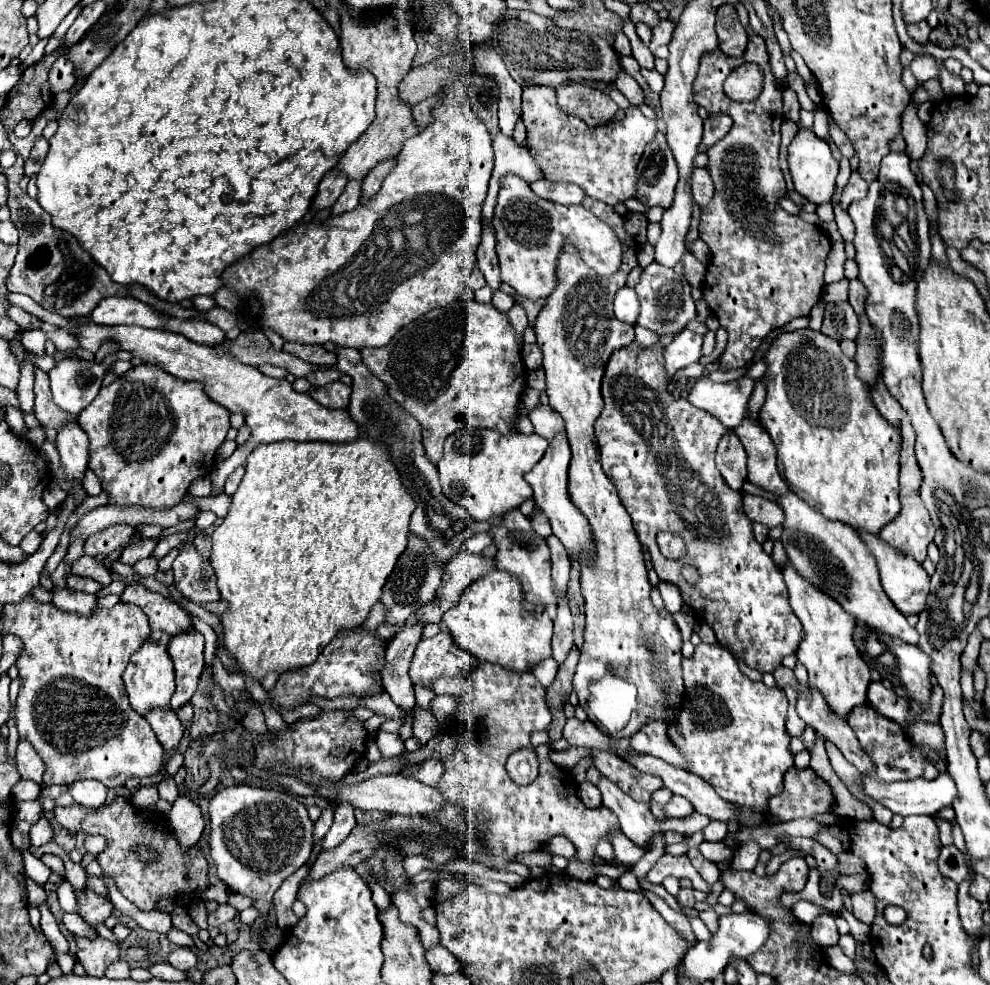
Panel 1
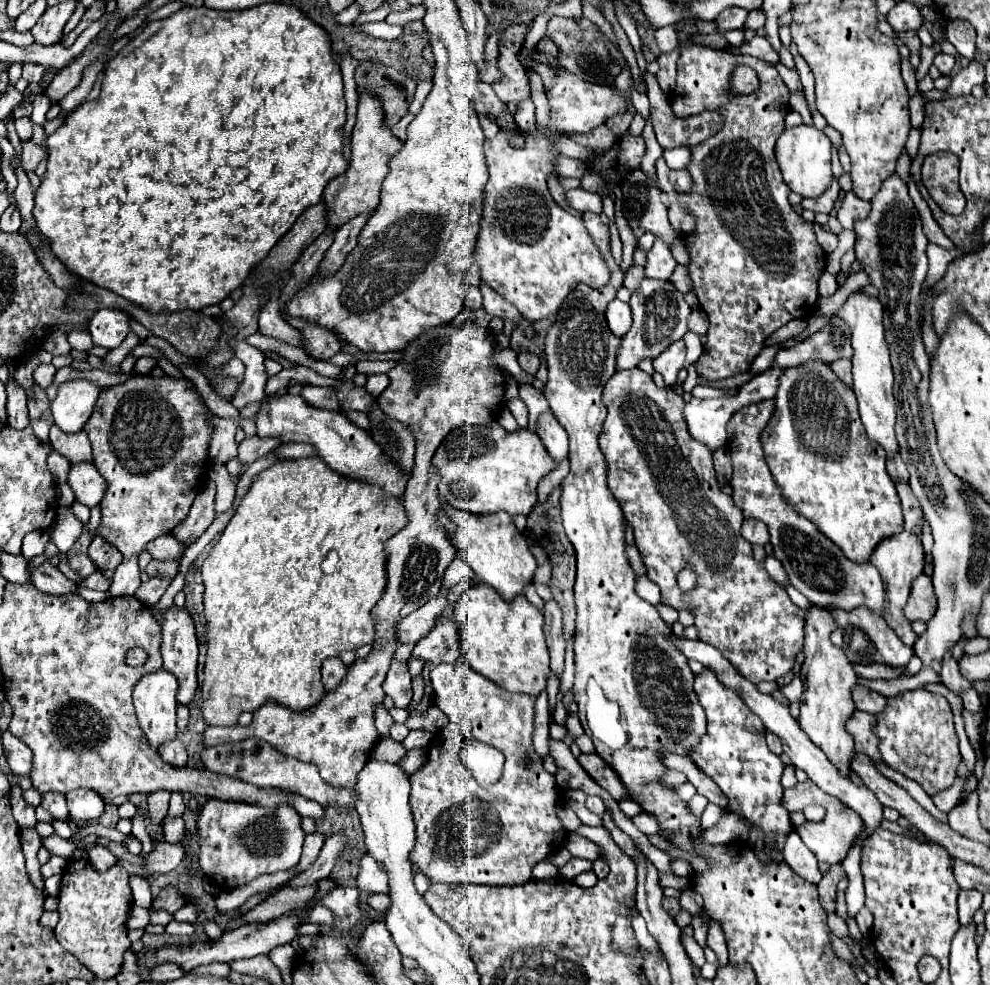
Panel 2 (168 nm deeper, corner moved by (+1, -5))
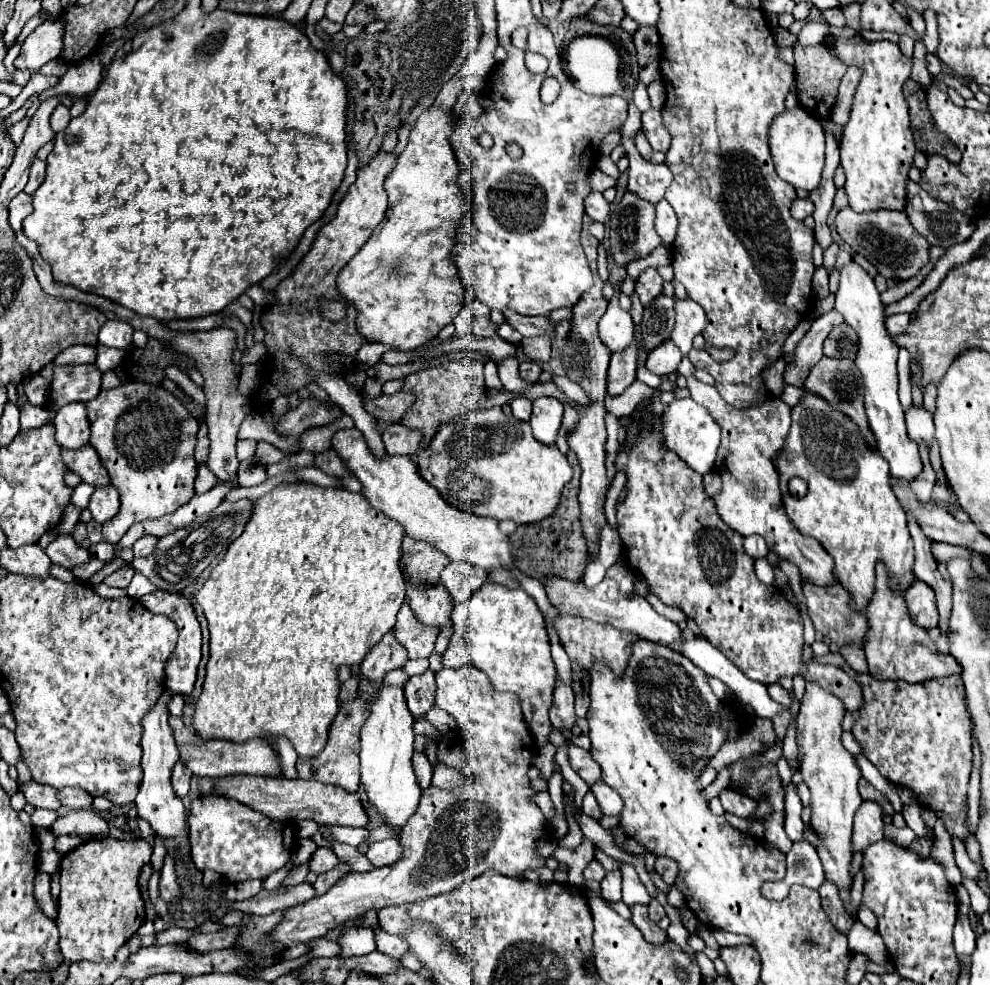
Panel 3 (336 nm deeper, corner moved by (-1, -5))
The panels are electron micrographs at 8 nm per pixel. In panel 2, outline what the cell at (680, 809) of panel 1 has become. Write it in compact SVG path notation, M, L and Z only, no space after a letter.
M640 813L640 815L636 815L636 817L632 817L632 823L642 831L642 833L646 833L646 835L650 835L650 833L656 833L656 821L654 819L650 819L650 815L646 815L646 813Z

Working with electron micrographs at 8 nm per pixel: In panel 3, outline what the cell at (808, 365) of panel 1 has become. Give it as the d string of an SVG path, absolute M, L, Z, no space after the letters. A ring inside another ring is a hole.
M804 393L800 403L792 407L792 429L784 441L784 447L778 451L774 465L780 475L782 501L786 507L786 515L792 519L796 529L804 535L818 539L824 549L836 561L836 577L848 593L852 593L856 609L864 609L874 593L874 565L876 561L884 561L890 571L890 581L894 587L906 587L914 581L912 561L914 547L912 537L906 527L906 513L900 507L898 497L892 493L888 461L878 453L878 449L870 447L860 433L860 427L842 411L834 409L826 399L814 393ZM792 477L802 477L808 481L808 495L798 499L788 493L786 483Z

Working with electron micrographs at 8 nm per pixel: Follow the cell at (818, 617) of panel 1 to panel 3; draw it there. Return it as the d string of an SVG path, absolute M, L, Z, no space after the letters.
M808 681L806 693L802 699L802 707L796 715L796 741L798 749L804 749L804 761L800 763L800 773L804 783L812 791L812 821L816 825L816 833L822 833L824 845L820 845L818 855L824 865L826 879L834 881L840 889L840 897L844 901L846 911L850 911L850 861L852 861L852 823L854 813L858 811L862 797L858 793L858 781L862 777L856 757L844 749L842 745L842 719L846 707L844 703L830 691L822 689L818 683Z

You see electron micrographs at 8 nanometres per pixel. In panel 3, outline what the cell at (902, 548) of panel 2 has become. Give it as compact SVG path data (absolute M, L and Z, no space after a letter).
M884 563L876 565L876 591L874 591L874 597L872 597L870 605L866 607L866 613L868 613L868 623L872 625L872 629L868 629L868 635L866 635L868 645L864 647L868 667L870 667L870 675L884 677L884 679L904 679L908 683L920 683L920 681L926 681L926 679L950 677L950 675L960 675L962 673L960 663L952 655L938 655L936 645L928 637L926 629L912 621L912 617L908 613L908 605L906 605L906 589L894 589L890 585L888 569L886 569Z

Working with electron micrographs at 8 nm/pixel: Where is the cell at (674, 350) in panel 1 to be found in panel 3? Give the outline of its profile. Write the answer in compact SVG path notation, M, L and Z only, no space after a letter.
M664 341L660 349L656 351L652 349L652 353L648 353L646 367L656 375L670 375L670 373L676 373L680 361L682 361L680 349L672 341Z

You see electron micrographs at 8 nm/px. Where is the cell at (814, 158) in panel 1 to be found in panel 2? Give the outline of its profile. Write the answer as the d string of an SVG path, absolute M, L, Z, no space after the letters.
M796 125L784 129L784 133L776 141L776 161L780 165L782 177L786 185L802 197L820 197L830 185L832 181L830 153L832 153L830 139L812 125Z

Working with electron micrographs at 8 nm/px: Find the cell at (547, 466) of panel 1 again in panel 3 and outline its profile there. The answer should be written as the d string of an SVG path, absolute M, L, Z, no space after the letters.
M554 397L534 399L534 411L530 427L534 437L544 445L554 445L562 425L562 403Z

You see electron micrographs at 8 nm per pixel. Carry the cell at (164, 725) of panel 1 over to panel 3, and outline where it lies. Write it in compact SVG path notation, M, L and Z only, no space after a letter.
M176 761L174 769L172 769L172 785L174 785L174 793L178 797L184 797L188 793L190 777L192 777L192 771L182 761Z

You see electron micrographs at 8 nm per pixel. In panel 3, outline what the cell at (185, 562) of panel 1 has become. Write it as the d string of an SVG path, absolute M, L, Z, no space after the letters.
M152 535L142 537L142 539L136 541L134 547L132 547L134 557L148 557L148 555L150 555L150 549L156 549L156 543L158 543L158 539L152 537Z

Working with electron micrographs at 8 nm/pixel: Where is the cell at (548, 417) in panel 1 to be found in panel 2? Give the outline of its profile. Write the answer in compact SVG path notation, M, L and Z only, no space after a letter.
M518 383L518 395L520 395L520 399L522 399L522 401L528 405L528 409L530 409L530 425L528 425L528 427L534 431L534 429L536 429L538 415L540 415L542 411L548 411L550 405L548 405L544 393L538 391L538 389L534 389L532 383Z

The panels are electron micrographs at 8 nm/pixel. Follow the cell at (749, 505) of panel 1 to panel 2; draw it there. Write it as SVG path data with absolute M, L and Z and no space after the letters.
M746 519L742 523L742 537L752 543L752 545L766 545L768 543L768 529L762 521L756 519Z

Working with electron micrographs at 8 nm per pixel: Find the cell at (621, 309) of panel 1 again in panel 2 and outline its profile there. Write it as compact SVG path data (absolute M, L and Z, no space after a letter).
M620 299L610 301L608 309L606 309L606 323L610 327L610 331L616 337L624 337L632 325L632 313L630 313L630 305L622 303Z

